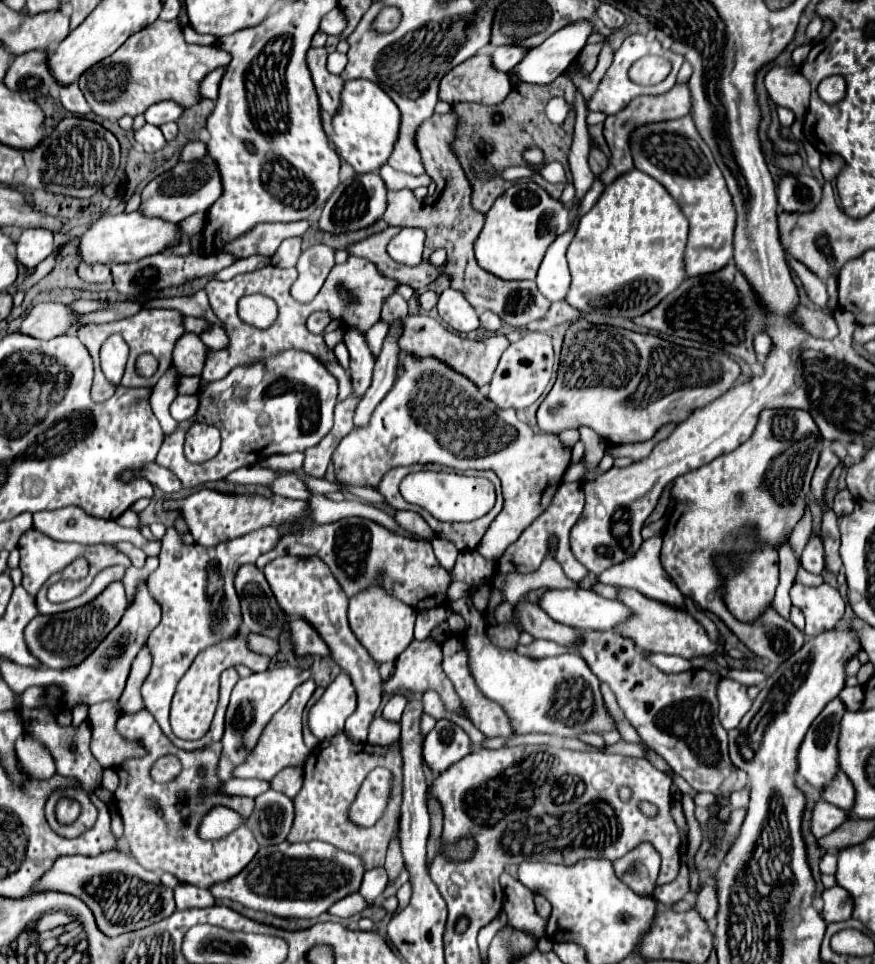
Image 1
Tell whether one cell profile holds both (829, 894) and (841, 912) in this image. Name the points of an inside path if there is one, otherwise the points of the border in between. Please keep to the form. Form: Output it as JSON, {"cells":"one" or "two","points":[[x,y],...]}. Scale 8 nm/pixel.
{"cells":"one","points":[[833,905]]}

